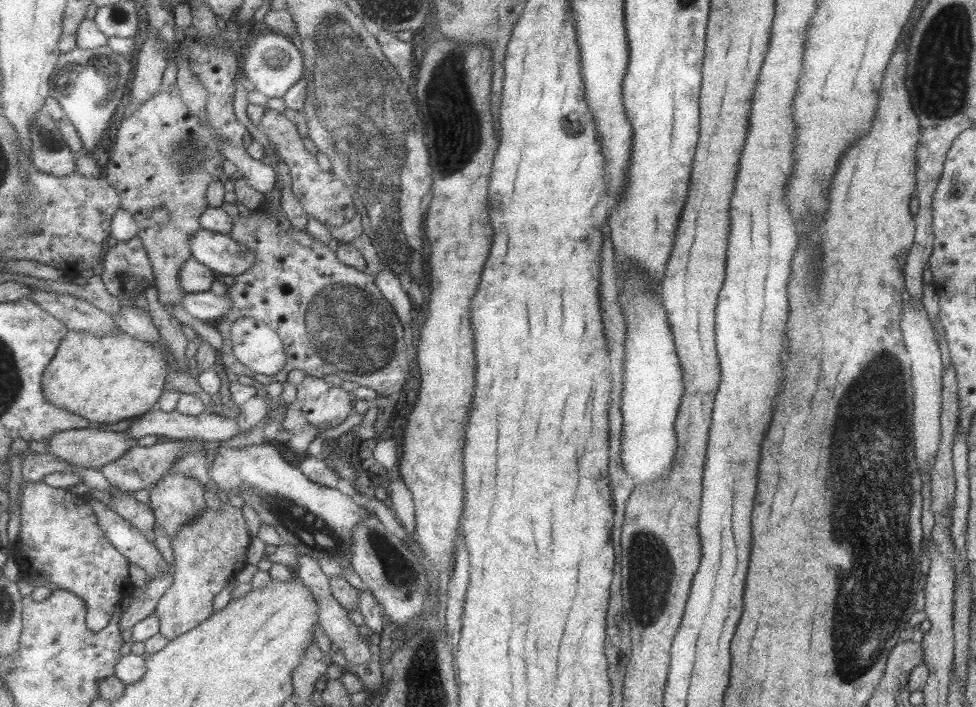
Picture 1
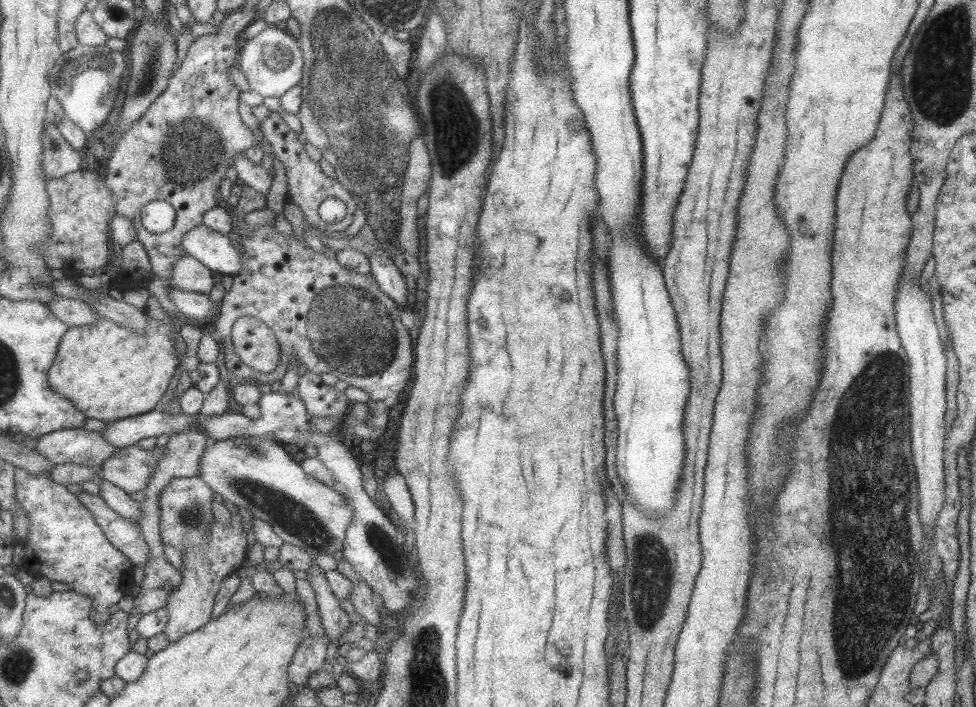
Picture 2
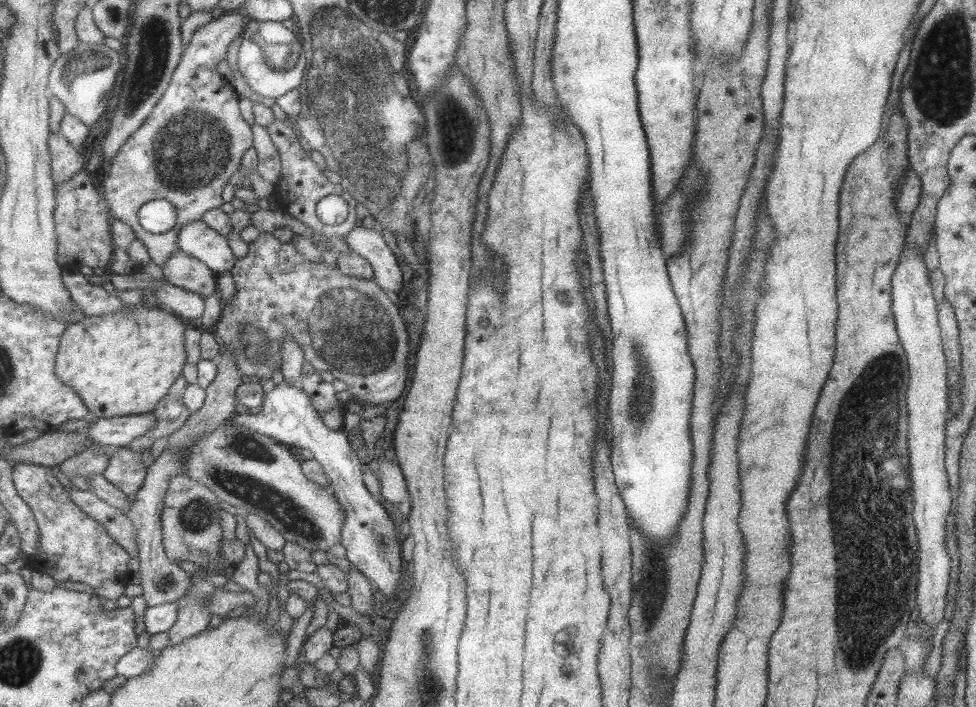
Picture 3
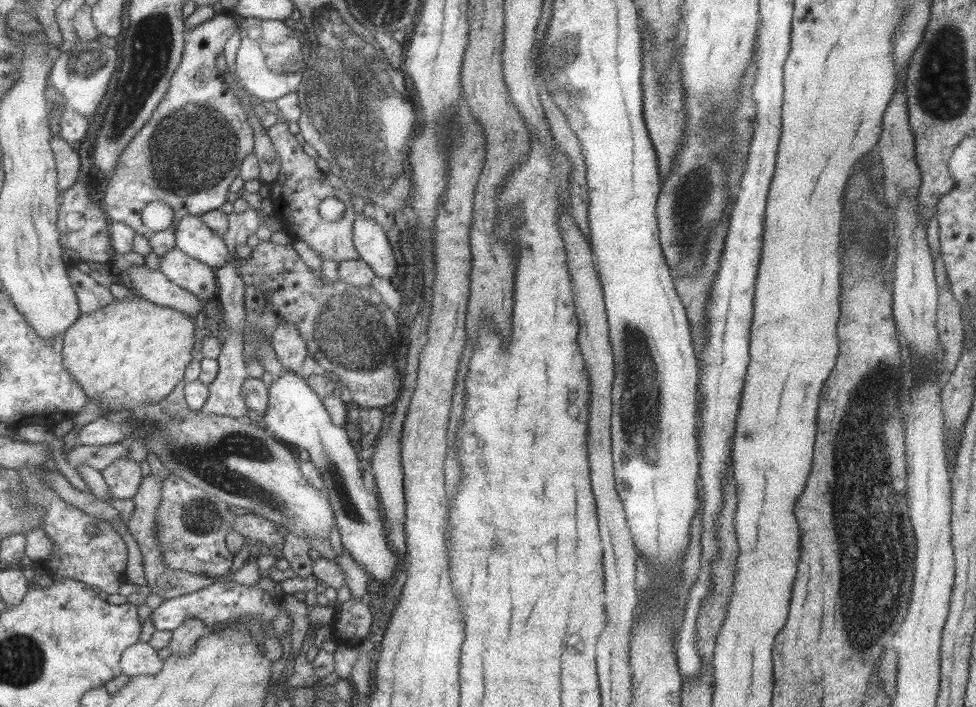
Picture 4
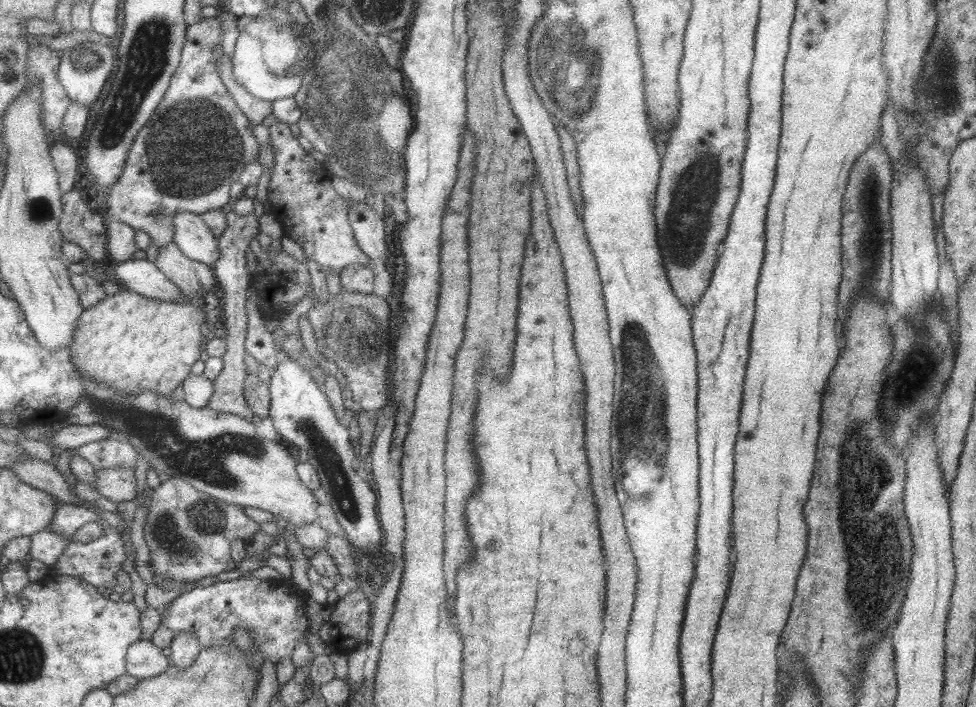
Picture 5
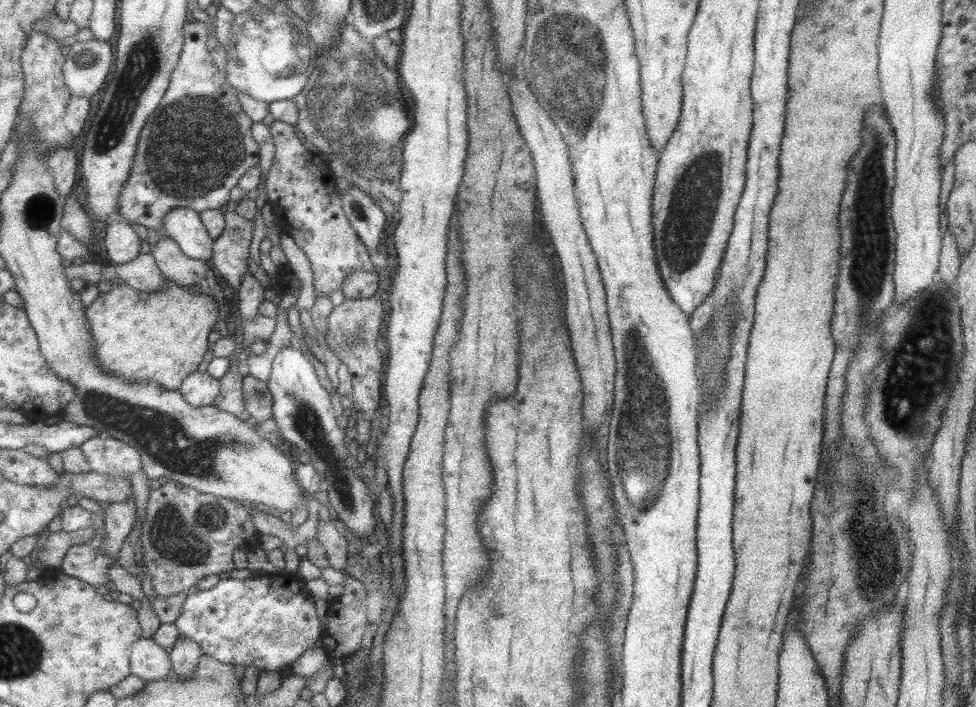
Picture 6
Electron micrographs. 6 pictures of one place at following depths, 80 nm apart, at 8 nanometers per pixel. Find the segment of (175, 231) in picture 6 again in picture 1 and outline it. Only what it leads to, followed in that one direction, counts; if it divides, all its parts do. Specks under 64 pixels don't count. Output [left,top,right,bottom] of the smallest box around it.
[189,229,255,278]

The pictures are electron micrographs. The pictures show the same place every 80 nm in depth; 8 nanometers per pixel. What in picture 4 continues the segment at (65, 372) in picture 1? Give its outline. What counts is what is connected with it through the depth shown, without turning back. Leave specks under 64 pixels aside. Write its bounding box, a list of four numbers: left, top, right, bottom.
[62,294,193,412]

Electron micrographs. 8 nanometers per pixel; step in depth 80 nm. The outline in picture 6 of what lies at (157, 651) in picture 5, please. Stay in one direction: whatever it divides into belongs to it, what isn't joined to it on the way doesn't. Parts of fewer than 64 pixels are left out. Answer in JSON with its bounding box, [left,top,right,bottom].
[128,638,172,681]

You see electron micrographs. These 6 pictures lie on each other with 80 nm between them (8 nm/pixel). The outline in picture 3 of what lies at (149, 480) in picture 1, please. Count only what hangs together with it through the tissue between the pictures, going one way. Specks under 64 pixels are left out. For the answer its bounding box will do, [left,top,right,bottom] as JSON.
[102,446,146,494]

